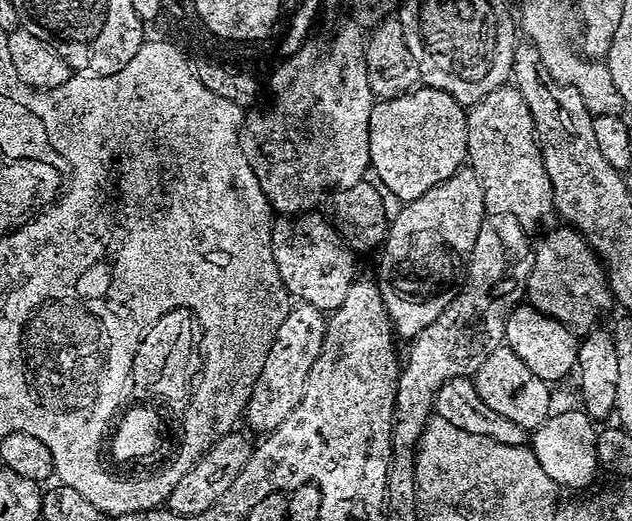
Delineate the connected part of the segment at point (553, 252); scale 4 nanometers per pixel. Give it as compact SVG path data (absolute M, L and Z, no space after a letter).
M561 227L565 229L553 229L549 234L546 235L545 238L541 241L541 246L538 244L535 249L535 256L533 259L533 270L531 271L531 275L529 276L529 288L527 290L528 300L531 302L534 309L537 309L541 313L545 313L548 317L553 317L557 321L562 321L565 326L569 329L573 330L574 334L577 335L585 335L590 332L598 324L597 321L601 317L601 312L604 311L605 308L608 307L609 301L611 305L611 290L609 288L609 282L607 280L607 274L601 264L601 258L594 253L591 246L589 246L588 242L585 241L584 237L581 236L580 233L577 232L576 229L572 227Z

